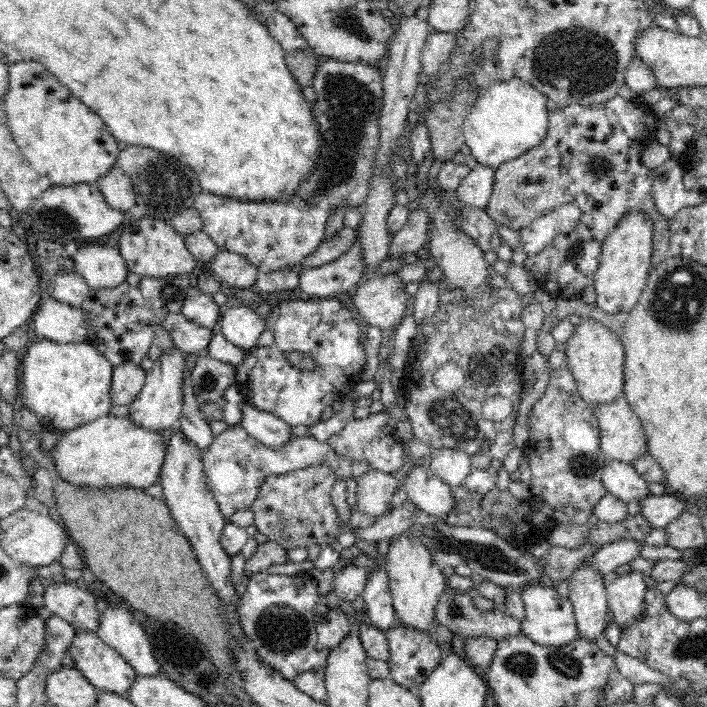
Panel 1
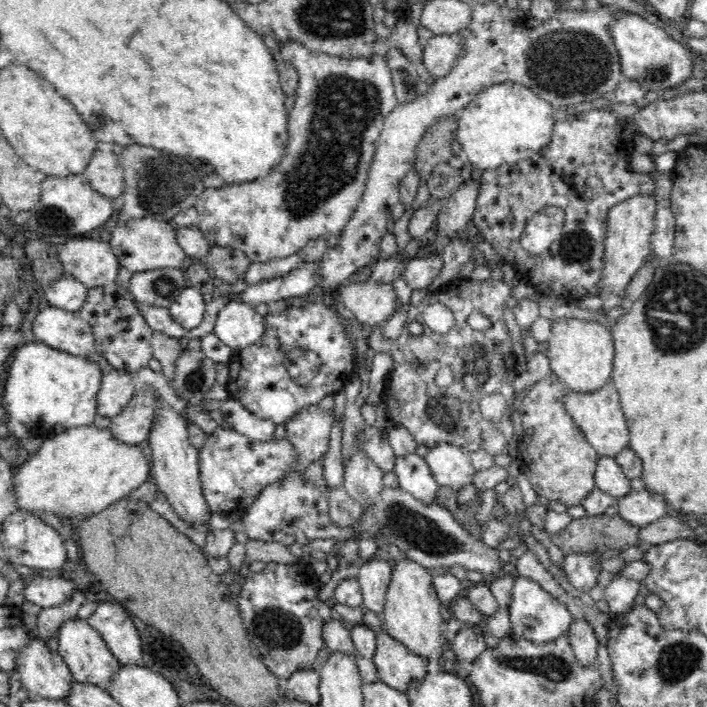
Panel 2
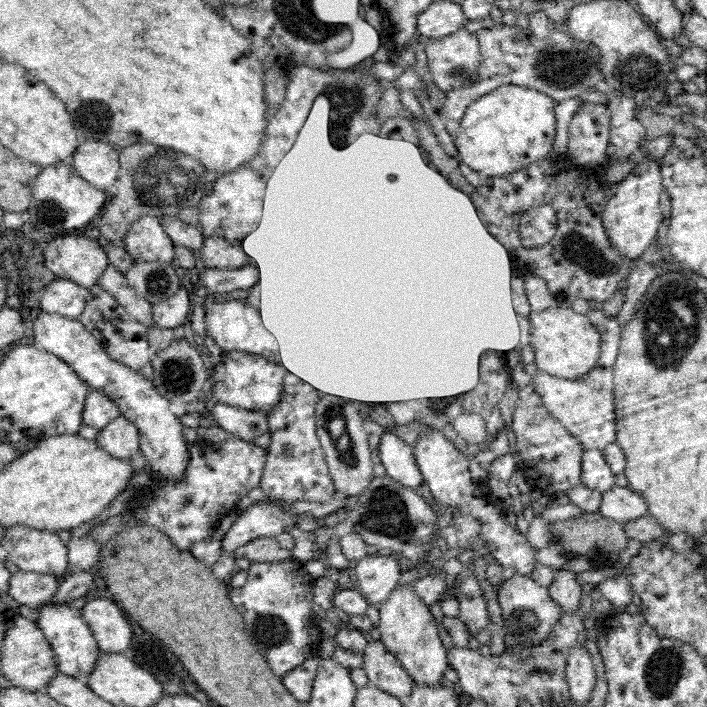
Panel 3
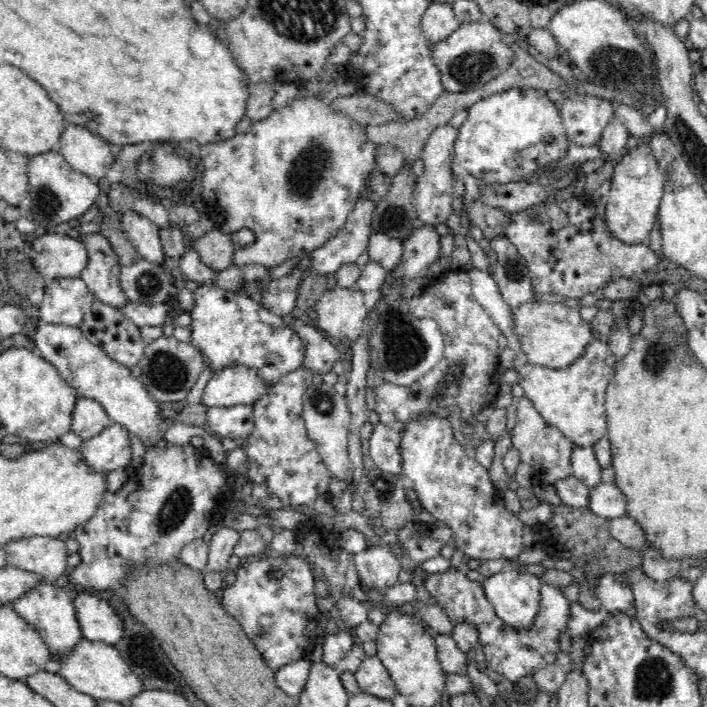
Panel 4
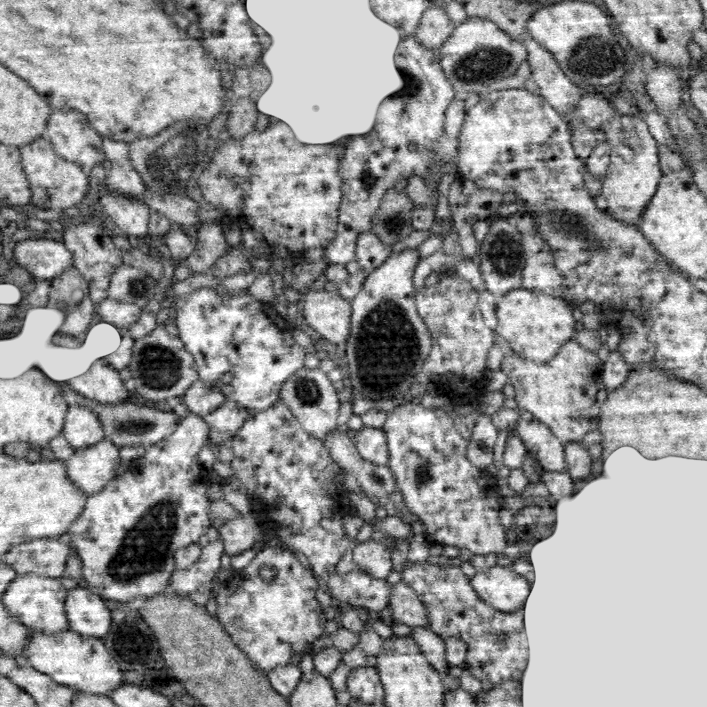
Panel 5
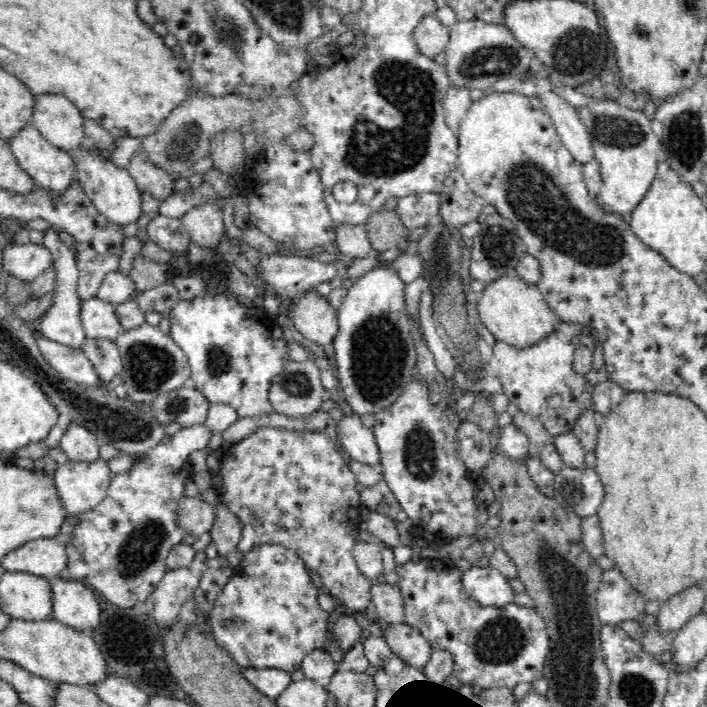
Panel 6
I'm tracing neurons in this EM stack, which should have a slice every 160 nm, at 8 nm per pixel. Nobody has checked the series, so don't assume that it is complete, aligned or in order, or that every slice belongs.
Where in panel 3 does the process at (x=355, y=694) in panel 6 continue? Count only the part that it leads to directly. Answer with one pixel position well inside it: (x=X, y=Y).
(x=384, y=671)

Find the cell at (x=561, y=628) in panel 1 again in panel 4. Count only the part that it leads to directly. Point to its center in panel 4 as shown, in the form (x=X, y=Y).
(x=513, y=594)

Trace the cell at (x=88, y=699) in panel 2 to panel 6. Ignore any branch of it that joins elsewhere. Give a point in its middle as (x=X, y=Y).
(x=34, y=691)

